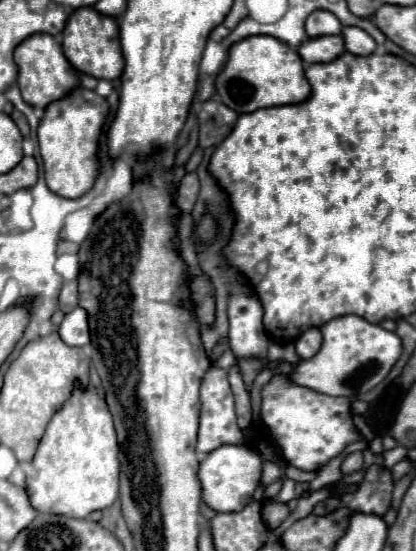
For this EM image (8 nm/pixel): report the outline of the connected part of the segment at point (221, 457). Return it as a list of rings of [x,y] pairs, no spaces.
[[[223,445],[221,449],[207,453],[197,473],[203,487],[203,501],[207,503],[207,507],[217,513],[241,511],[249,503],[253,491],[261,481],[261,461],[261,455],[245,445]]]

